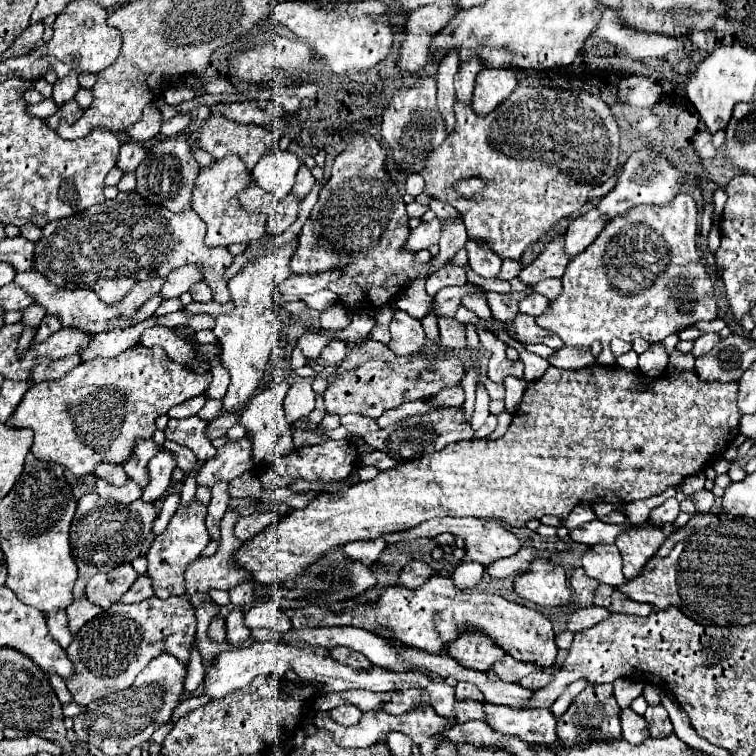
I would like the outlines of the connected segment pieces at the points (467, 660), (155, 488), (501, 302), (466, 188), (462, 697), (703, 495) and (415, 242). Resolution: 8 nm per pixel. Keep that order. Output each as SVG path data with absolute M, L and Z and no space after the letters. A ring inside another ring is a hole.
M467 631L459 639L455 639L447 653L463 667L475 669L475 671L491 671L495 661L501 661L505 657L505 651L495 645L489 637L477 631Z
M161 449L147 465L149 469L149 485L143 489L143 501L157 501L165 489L169 487L169 481L171 481L171 473L173 469L177 467L177 461L175 461L175 455L167 449Z
M527 287L525 291L519 291L519 293L487 293L493 317L499 321L511 321L511 317L515 317L515 313L519 313L519 301L533 293L535 293L535 289L531 289L531 287Z
M467 177L465 181L461 179L453 189L461 195L461 197L477 197L477 195L481 195L483 191L485 191L485 187L487 187L487 183L483 181L483 179L479 179L479 177Z
M461 681L461 683L457 683L457 687L455 687L455 697L457 697L457 701L467 701L467 699L483 697L483 693L481 693L475 685Z
M701 491L701 493L697 493L695 495L695 501L697 501L697 511L703 511L703 513L707 513L711 507L713 507L713 503L715 503L715 497L713 497L713 493L711 491Z
M433 219L429 223L421 223L419 227L411 229L407 243L403 245L405 253L417 253L421 249L429 249L433 243L439 243L441 223L439 219Z

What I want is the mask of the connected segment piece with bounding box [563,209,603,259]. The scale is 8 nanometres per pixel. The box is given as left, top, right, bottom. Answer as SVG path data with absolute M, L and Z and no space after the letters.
M591 209L589 213L577 217L565 233L565 255L569 259L577 257L579 253L583 253L587 249L587 245L591 245L595 241L595 237L601 233L603 229L603 217L599 217L597 209Z

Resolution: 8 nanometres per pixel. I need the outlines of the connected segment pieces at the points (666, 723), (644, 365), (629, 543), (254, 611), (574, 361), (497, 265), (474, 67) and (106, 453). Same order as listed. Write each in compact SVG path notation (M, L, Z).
M657 705L657 707L647 707L645 711L645 721L647 721L647 729L649 729L649 737L653 739L661 739L661 737L667 737L673 733L673 725L671 725L671 719L665 711L663 705Z
M655 343L649 351L639 355L639 371L647 377L659 377L667 367L667 359L663 343Z
M635 525L631 533L625 533L615 543L623 555L623 573L627 579L635 579L641 575L647 561L657 553L661 543L665 541L663 529L655 525Z
M263 601L245 611L245 625L249 629L269 627L273 631L287 633L291 629L291 621L285 617L283 609L279 609L273 601Z
M569 347L556 350L555 355L550 359L552 366L563 369L583 369L591 367L593 363L595 357L591 355L589 349L569 349Z
M467 241L465 247L469 251L469 267L483 279L497 279L501 273L501 257L495 257L491 249L479 249L479 245L473 245L471 241Z
M467 61L467 65L459 67L459 73L455 75L455 93L457 93L459 103L463 103L463 105L473 103L475 79L481 69L483 69L483 65L479 65L479 61Z
M135 345L125 353L111 357L111 359L91 359L79 363L71 369L63 379L51 383L33 383L29 391L23 395L21 403L17 405L11 423L19 429L33 431L33 445L31 453L37 459L53 461L69 469L75 477L83 477L95 471L95 467L103 461L111 461L123 465L137 445L137 441L147 441L157 431L155 421L173 405L179 405L191 397L197 397L207 391L211 383L211 371L195 373L189 367L175 363L167 357L161 347L143 347Z

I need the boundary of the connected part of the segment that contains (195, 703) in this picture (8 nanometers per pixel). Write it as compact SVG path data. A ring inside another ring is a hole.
M202 695L201 697L190 698L186 701L181 702L172 714L170 722L176 723L182 716L184 716L187 712L192 711L193 709L199 708L205 704L207 704L212 699L207 697L206 695Z

